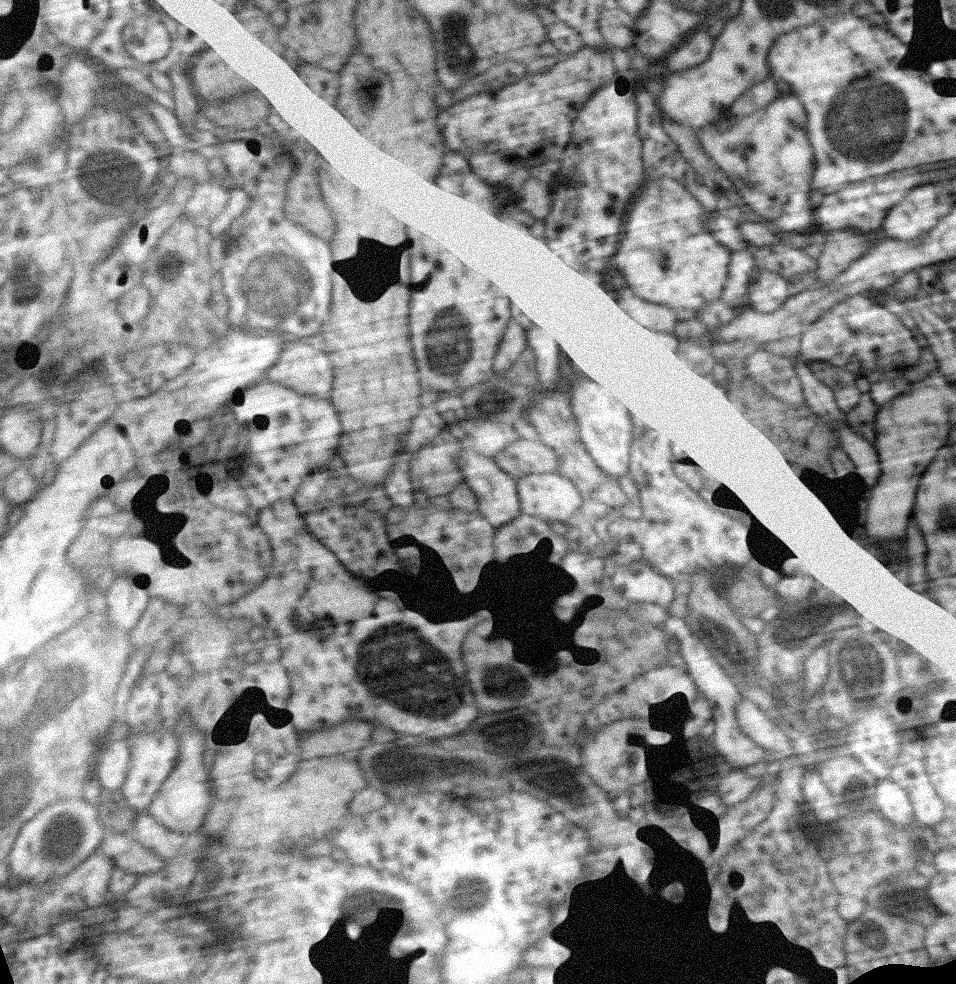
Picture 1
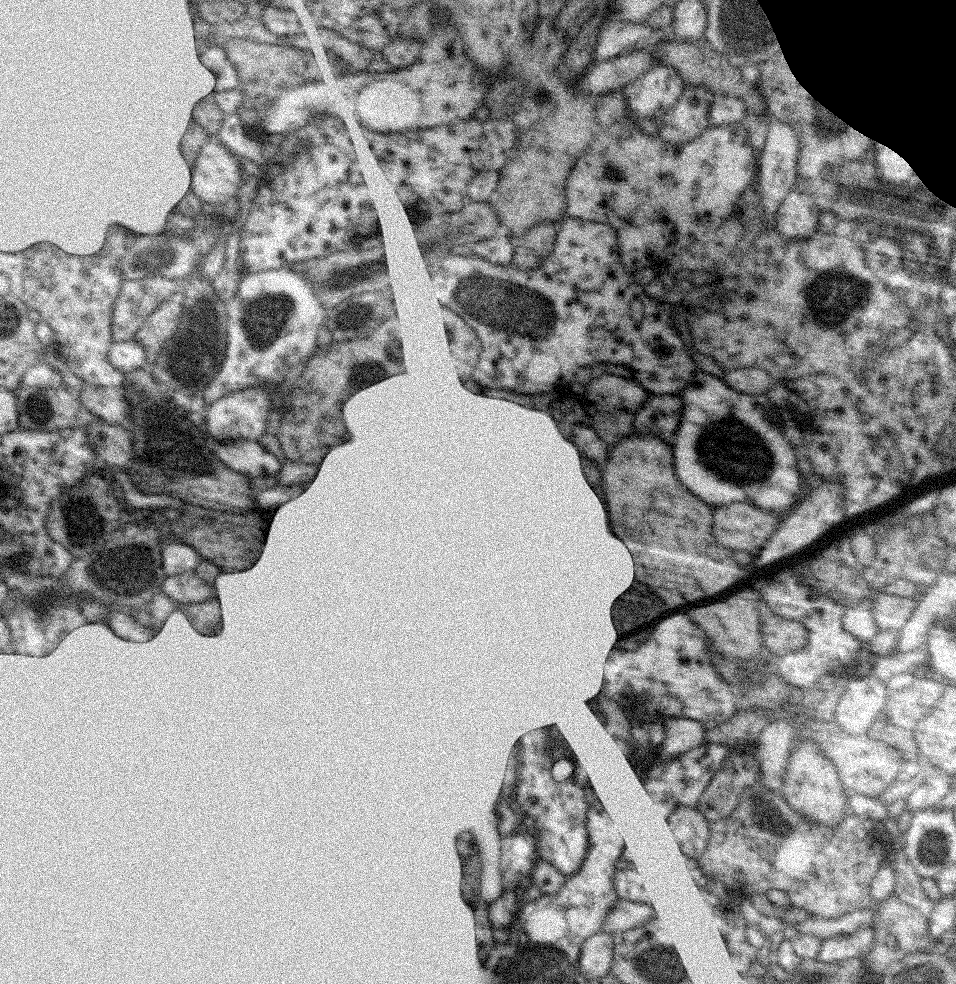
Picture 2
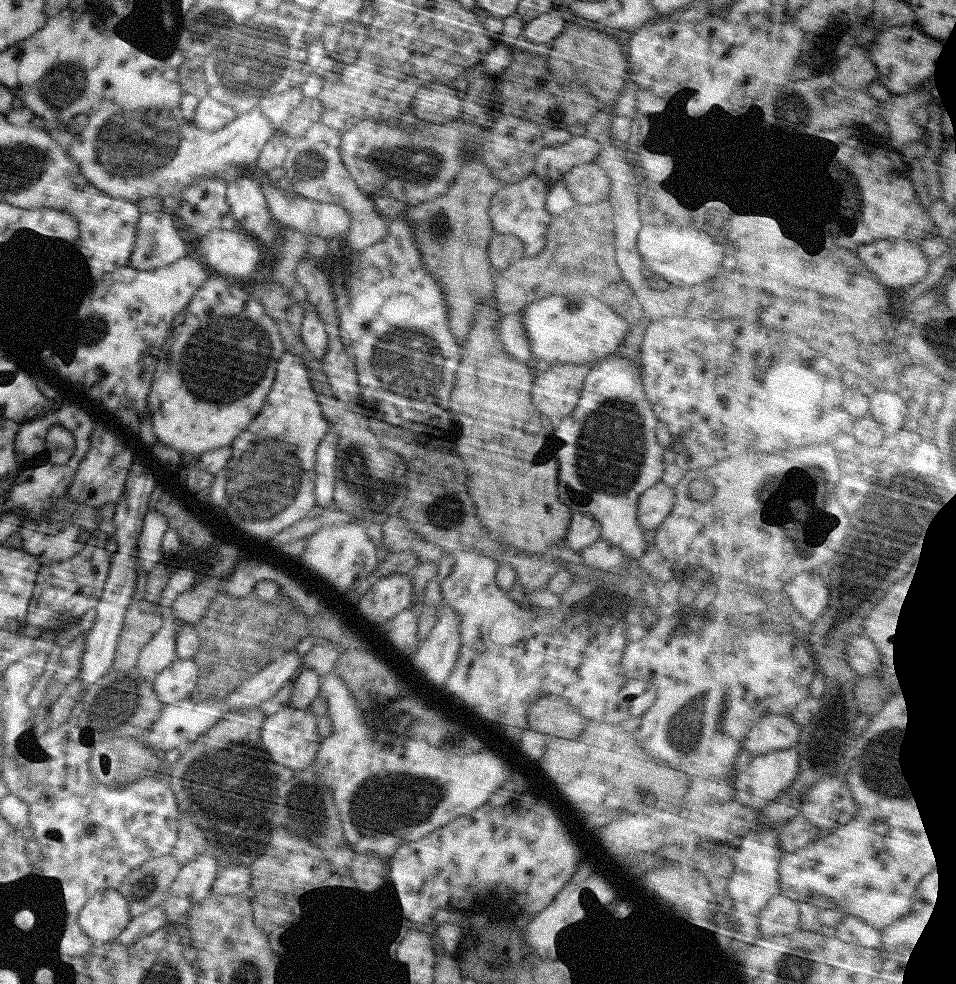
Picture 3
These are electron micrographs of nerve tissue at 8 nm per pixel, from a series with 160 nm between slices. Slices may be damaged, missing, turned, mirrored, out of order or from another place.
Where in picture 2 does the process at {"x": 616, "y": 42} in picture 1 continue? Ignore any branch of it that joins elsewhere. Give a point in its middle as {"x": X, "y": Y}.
{"x": 622, "y": 914}

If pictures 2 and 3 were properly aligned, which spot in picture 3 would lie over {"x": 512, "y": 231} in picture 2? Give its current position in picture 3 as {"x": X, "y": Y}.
{"x": 565, "y": 762}

